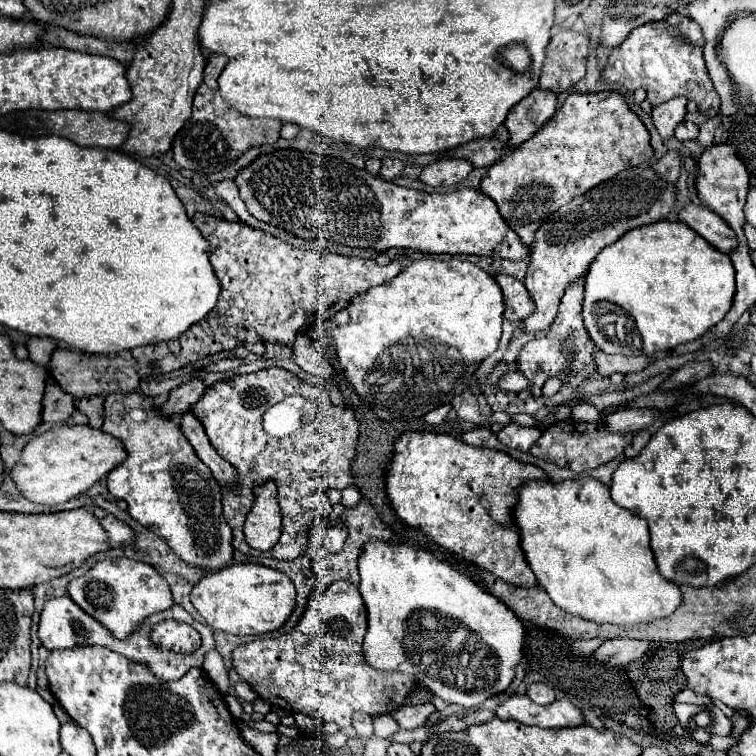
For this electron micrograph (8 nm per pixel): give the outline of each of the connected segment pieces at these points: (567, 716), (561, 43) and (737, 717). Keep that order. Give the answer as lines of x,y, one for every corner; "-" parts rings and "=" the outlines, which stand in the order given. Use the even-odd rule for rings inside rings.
525,693
511,695
495,709
495,715
499,715
499,719
515,719
525,725
537,725
547,729
575,727
585,723
581,711
571,701
559,699
549,705
537,705
=
559,29
549,47
547,47
547,59
543,65
543,75
539,81
539,87
545,91
553,91
553,93
563,93
569,87
573,87
579,79
583,79
585,75
585,61
577,61
577,59
569,59
569,57
581,57
581,53
585,49
575,47
581,43
589,43
589,37
583,33
577,33
577,41
575,41
575,33
571,29
=
733,713
733,717
731,717
731,721
733,721
733,733
731,735
741,735
741,731
745,731
745,729
749,729
749,717
745,717
745,715
741,715
741,713

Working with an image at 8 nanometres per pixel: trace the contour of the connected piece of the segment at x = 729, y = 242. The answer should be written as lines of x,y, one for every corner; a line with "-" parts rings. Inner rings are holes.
687,205
679,211
679,221
687,223
693,231
697,231
707,243
711,243
717,251
729,255
737,249
737,235
735,231
709,207
703,205

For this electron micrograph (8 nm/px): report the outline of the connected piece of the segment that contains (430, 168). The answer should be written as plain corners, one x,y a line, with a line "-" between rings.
441,159
441,161
435,161
431,165
427,165
421,175
419,175
419,181
425,183
425,185
431,185
431,187
451,187
459,181
463,181
469,173
471,173
471,163
465,161
465,159

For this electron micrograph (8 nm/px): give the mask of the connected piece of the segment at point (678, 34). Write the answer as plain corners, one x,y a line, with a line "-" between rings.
673,13
665,21
637,27
617,49
613,49
603,79
609,83
623,83
629,91
645,87
651,105
661,105
673,97
687,97
699,105
701,113
715,117
719,115
721,101
703,61
703,47
705,39
701,27
687,15

